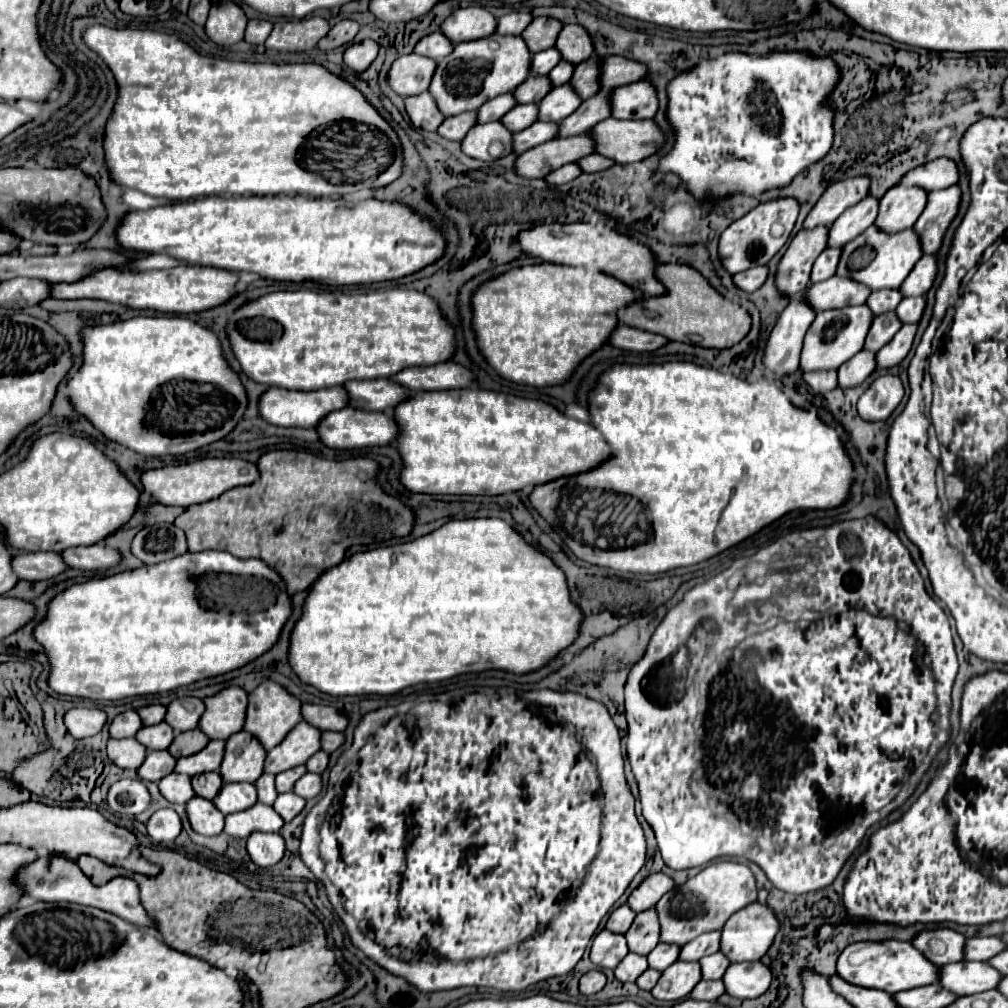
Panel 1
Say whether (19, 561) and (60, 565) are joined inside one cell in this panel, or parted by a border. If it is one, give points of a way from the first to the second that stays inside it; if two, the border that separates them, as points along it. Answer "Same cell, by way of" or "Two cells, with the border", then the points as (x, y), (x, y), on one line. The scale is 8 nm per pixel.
Same cell, by way of (40, 559)

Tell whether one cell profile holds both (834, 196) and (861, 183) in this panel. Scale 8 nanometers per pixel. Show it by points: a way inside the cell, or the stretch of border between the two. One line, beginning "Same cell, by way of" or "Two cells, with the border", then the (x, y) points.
Same cell, by way of (847, 198), (852, 184)

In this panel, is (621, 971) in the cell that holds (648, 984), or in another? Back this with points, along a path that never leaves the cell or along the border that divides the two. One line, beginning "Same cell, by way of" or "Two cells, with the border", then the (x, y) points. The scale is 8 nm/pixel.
Two cells, with the border (636, 983), (636, 980), (649, 967)

